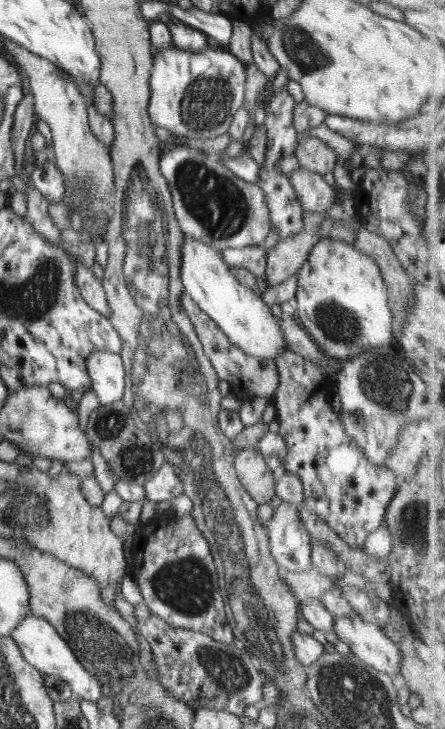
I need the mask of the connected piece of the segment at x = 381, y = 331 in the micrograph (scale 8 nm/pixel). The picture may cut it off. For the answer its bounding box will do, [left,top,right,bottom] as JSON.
[295,238,397,363]

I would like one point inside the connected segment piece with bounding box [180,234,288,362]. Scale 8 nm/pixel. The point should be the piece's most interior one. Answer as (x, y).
(240, 313)

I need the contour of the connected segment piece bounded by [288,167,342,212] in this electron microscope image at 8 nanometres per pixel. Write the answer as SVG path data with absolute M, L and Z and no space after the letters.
M303 167L288 176L301 205L310 212L326 212L342 196L336 187L324 181L321 174L309 172Z

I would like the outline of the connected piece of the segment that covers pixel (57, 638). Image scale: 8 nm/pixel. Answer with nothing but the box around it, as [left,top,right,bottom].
[10,613,102,702]

